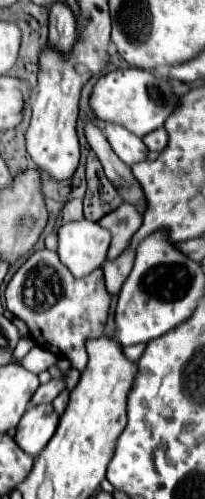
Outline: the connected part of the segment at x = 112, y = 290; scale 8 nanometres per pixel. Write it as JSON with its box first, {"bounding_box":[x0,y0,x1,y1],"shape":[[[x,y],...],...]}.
{"bounding_box":[104,250,134,296],"shape":[[[124,250],[116,260],[110,260],[104,264],[104,276],[106,276],[106,290],[110,296],[118,294],[124,280],[128,278],[128,272],[132,272],[132,260],[134,260],[134,252]]]}

